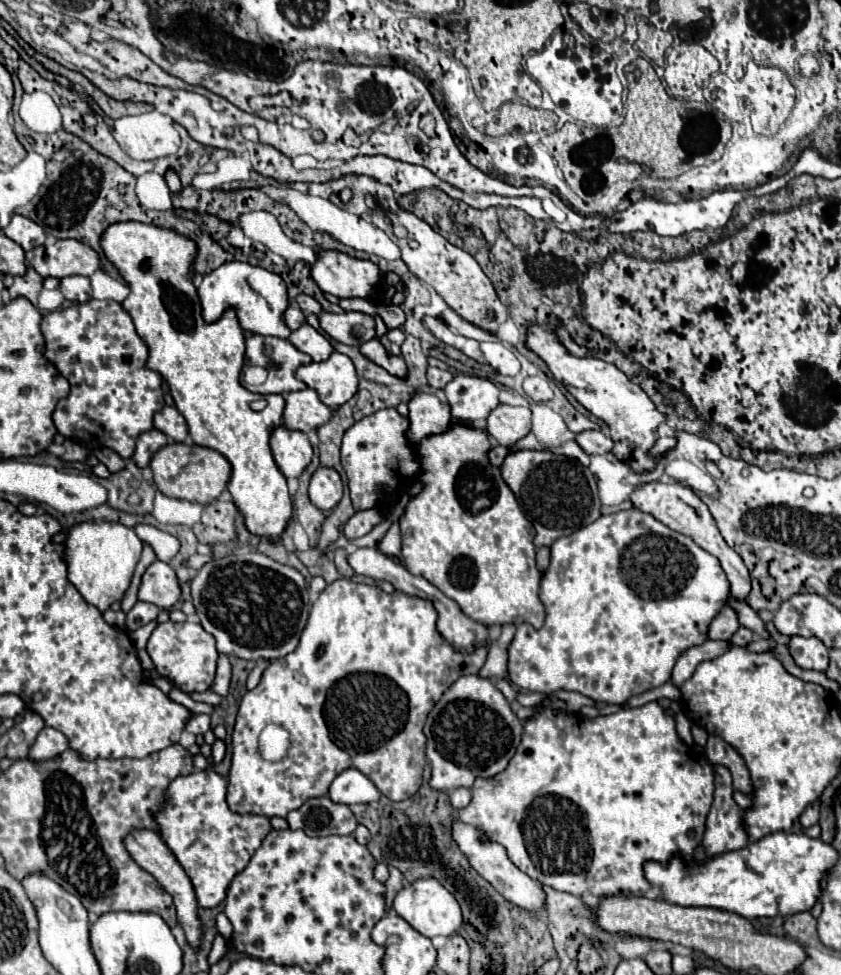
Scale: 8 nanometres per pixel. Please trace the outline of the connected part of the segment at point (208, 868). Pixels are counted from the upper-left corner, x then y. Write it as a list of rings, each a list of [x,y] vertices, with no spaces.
[[[206,768],[170,782],[164,808],[154,812],[158,834],[192,880],[200,908],[216,908],[226,900],[230,882],[246,868],[264,836],[272,830],[270,818],[258,814],[236,814],[226,804],[226,780]]]

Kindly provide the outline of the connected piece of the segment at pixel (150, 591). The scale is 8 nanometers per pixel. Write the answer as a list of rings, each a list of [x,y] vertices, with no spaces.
[[[162,560],[152,562],[142,576],[138,600],[168,610],[178,602],[178,598],[180,598],[180,584],[174,570]]]

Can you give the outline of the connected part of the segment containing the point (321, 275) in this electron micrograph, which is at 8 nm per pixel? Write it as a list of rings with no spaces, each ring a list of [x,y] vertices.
[[[322,250],[312,266],[316,284],[336,298],[374,298],[374,286],[380,284],[380,270],[370,260],[356,260],[342,252]]]

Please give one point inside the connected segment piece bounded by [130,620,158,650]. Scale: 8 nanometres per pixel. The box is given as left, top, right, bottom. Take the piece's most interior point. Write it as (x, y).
(140, 637)

